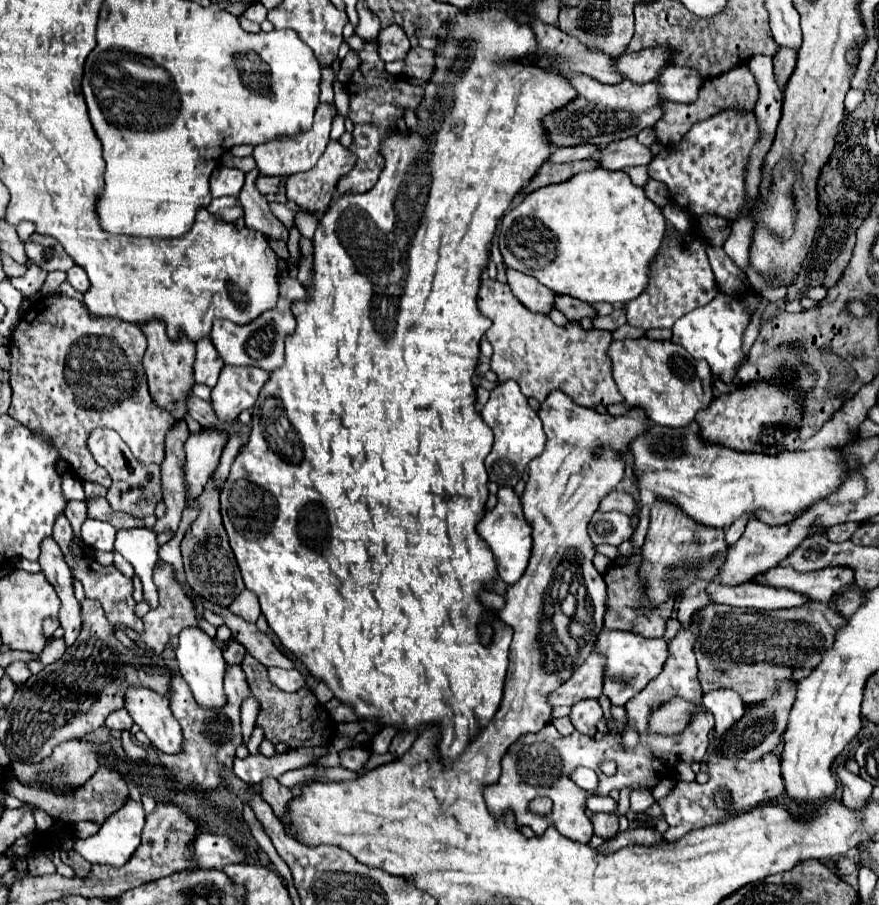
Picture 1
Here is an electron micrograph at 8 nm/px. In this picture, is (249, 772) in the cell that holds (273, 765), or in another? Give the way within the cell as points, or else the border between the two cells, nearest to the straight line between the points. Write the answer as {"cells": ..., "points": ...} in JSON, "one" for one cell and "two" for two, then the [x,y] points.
{"cells":"one","points":[[261,769]]}

